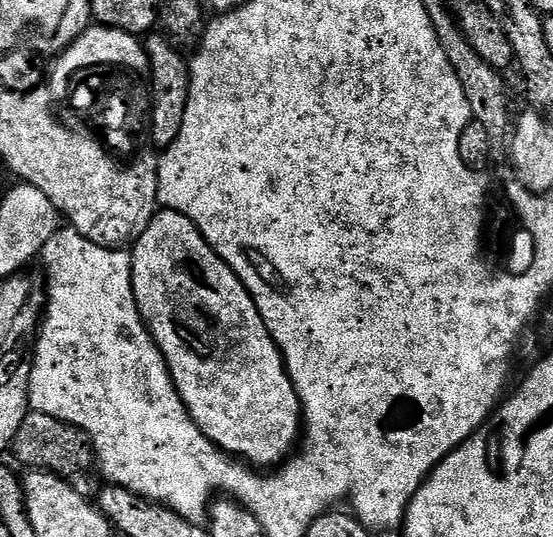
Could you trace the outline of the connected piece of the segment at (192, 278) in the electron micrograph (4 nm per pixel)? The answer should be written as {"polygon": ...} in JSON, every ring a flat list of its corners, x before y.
{"polygon":[[158,210,154,214,153,220,147,225,145,232,132,244,131,254,133,291,137,308,141,311,141,318,144,319,146,327,149,328,149,334,156,341,157,348,163,353,165,363,169,366,169,375,173,379,173,384,177,386,179,397,185,402,185,408,189,410,189,416,195,421,195,425,205,435,208,442,214,443,216,447,229,452,230,455,254,468,273,469,284,464,285,460,294,454,299,443,299,436,303,431,301,398,297,396,297,391,293,388,289,371,285,368,285,359,281,356,277,343,271,337,251,293,242,285,239,276,213,252,213,248,201,236,197,226,186,215,178,211]]}

